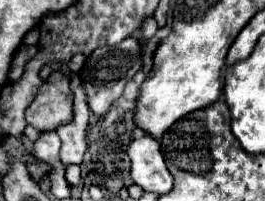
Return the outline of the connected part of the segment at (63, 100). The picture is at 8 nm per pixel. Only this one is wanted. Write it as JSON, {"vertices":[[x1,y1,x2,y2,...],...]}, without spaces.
{"vertices":[[53,72,41,86,37,98,27,108,27,124,41,132,57,130,57,126,73,120,73,94,69,80,61,72]]}

